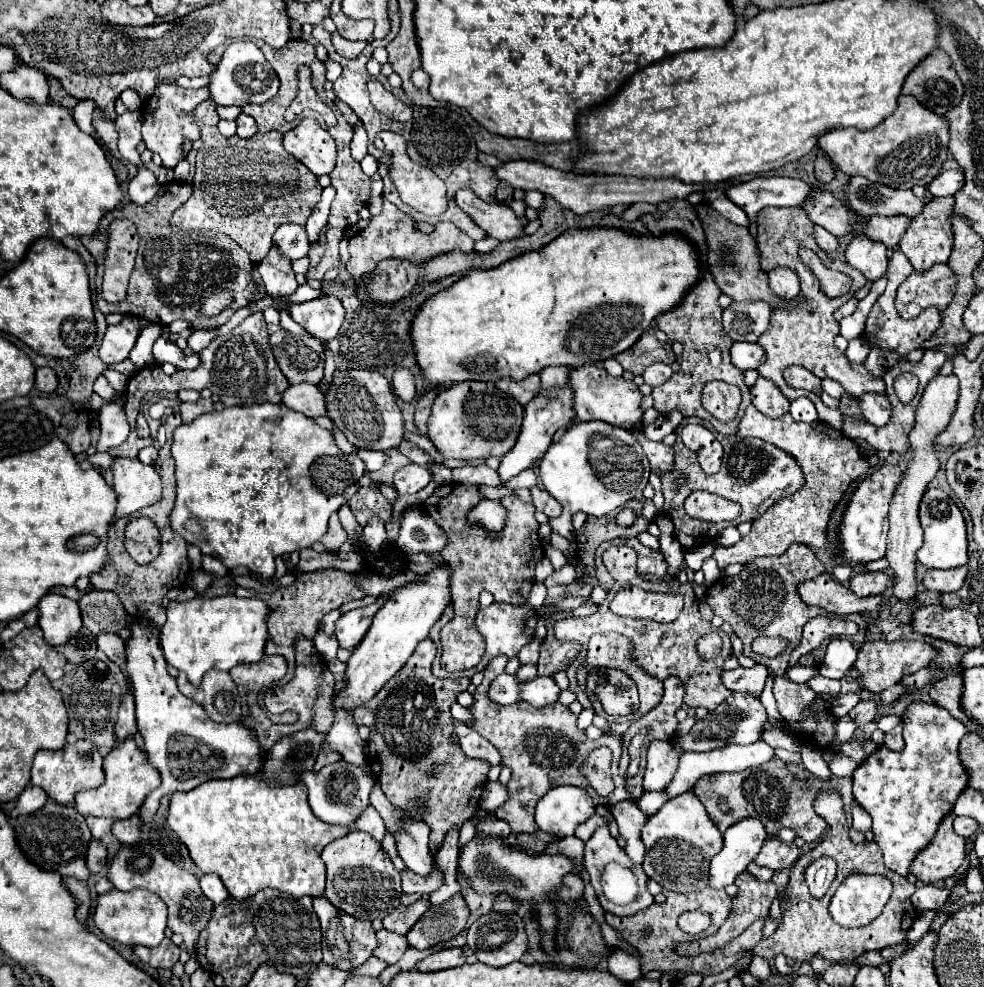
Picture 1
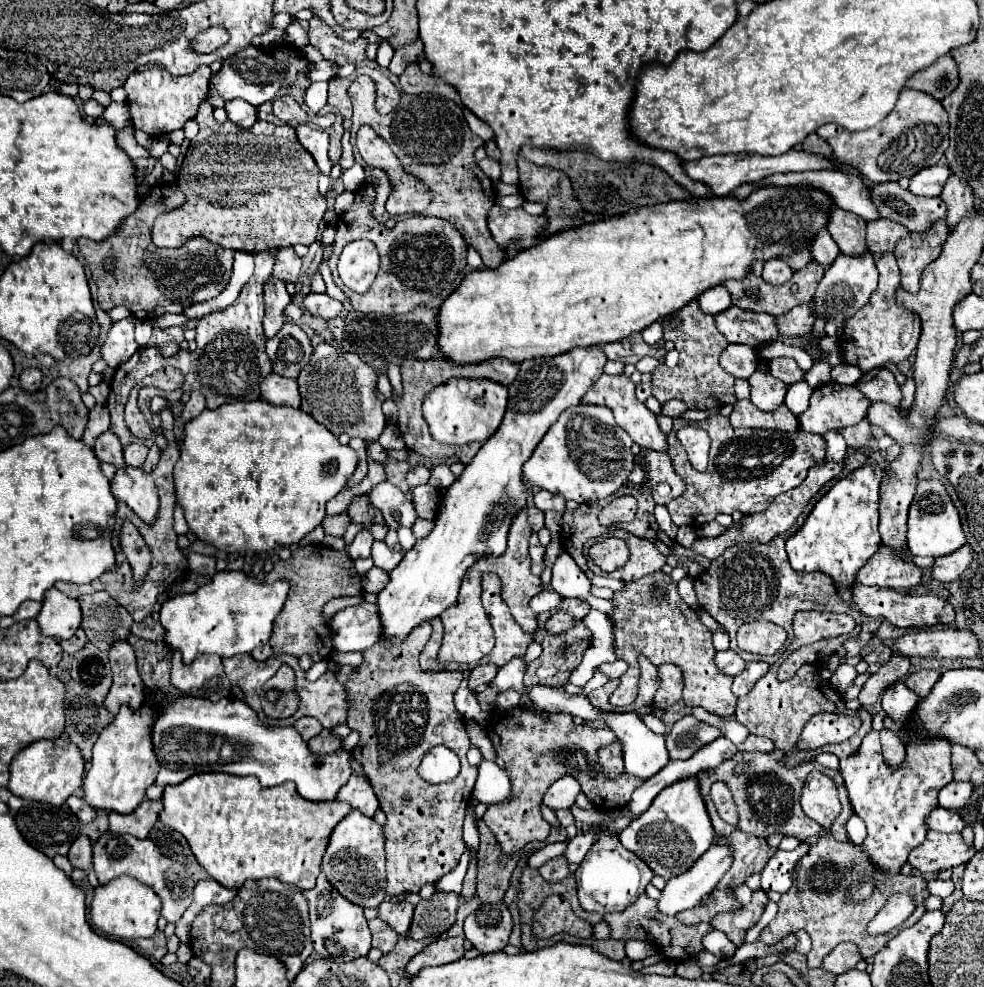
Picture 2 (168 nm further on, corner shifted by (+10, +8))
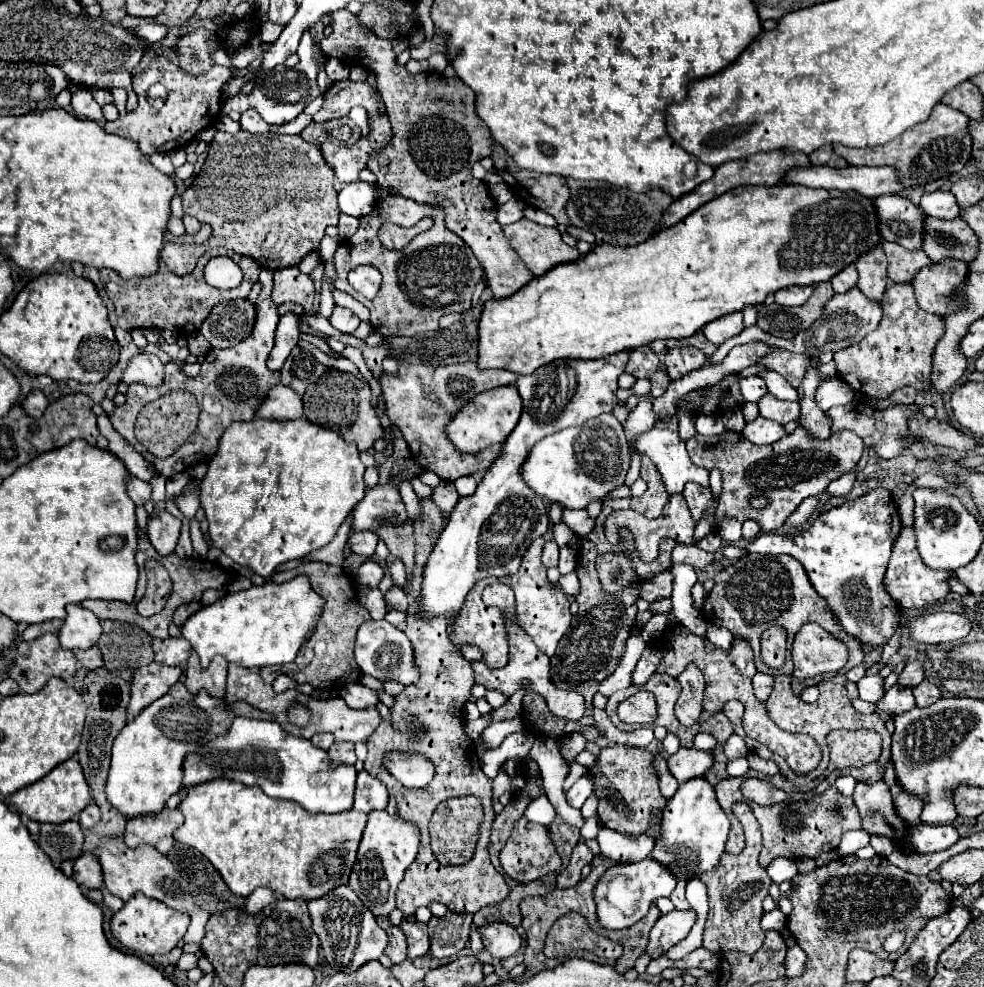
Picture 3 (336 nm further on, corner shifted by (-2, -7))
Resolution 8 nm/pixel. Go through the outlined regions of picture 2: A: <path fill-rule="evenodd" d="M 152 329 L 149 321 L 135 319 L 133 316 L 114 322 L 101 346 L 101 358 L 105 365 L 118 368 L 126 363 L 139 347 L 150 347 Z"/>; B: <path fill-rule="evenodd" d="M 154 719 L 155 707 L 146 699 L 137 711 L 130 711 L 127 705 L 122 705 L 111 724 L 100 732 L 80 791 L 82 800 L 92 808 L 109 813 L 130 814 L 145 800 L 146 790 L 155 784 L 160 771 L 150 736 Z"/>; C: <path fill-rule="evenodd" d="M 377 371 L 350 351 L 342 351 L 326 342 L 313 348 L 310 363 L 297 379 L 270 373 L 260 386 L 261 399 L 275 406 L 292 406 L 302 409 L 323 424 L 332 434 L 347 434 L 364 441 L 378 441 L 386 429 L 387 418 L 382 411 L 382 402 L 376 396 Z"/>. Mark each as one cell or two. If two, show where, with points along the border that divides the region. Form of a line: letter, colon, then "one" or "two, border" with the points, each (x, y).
A: two, border (135, 319), (134, 339), (139, 346)
B: one
C: two, border (297, 379), (301, 398), (300, 408)

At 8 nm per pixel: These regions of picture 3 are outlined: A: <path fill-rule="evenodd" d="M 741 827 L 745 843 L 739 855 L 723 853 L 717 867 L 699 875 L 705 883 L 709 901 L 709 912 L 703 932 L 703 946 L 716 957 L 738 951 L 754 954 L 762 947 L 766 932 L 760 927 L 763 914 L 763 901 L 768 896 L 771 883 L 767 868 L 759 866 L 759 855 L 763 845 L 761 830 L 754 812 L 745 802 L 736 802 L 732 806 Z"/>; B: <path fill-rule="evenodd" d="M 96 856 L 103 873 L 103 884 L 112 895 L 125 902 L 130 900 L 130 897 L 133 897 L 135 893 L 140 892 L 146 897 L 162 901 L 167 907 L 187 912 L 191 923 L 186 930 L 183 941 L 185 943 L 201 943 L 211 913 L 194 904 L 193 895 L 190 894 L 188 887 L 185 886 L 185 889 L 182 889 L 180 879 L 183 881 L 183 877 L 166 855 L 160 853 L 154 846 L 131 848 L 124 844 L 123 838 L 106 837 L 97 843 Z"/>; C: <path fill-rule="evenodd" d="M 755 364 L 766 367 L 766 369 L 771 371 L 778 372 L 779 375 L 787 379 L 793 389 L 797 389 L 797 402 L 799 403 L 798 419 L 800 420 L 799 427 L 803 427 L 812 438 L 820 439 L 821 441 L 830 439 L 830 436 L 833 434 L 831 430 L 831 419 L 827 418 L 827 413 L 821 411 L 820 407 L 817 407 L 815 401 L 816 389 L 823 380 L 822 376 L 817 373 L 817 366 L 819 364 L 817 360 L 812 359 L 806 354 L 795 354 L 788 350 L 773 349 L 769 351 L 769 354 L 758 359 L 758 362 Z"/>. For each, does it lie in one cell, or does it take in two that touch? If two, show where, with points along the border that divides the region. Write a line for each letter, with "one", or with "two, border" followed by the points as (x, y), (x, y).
A: one
B: one
C: two, border (812, 359), (806, 368), (798, 389)

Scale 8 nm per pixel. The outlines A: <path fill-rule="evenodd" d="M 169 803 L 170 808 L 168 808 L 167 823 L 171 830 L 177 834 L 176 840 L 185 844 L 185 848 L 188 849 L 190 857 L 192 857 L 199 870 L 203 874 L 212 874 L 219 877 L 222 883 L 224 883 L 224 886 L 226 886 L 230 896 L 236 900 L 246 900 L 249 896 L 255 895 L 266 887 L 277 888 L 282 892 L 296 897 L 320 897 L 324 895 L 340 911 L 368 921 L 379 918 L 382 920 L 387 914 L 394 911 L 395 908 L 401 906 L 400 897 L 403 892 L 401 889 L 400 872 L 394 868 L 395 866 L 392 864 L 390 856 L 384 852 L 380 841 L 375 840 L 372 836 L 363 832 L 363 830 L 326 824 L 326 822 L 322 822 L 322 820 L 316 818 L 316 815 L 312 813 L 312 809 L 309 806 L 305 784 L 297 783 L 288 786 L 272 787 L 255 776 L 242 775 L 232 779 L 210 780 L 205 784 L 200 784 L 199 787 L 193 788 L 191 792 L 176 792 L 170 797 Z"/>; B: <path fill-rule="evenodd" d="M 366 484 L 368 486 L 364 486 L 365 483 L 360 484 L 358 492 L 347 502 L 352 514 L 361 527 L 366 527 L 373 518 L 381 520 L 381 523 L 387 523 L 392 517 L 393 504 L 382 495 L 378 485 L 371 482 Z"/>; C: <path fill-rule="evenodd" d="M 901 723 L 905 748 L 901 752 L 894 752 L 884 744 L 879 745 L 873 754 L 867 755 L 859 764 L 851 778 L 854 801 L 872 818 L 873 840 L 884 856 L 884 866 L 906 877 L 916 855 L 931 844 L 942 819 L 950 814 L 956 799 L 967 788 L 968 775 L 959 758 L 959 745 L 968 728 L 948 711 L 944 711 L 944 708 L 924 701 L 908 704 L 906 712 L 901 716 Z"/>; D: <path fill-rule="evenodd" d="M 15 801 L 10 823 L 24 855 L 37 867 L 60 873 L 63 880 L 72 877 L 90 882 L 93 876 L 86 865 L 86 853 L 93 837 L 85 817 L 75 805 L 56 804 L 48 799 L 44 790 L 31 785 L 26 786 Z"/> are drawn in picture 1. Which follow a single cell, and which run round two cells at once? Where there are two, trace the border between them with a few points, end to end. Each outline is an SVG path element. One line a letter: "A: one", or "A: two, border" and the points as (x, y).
A: two, border (350, 831), (330, 841), (321, 851), (320, 856), (326, 871), (324, 894)
B: one
C: one
D: two, border (48, 801), (32, 813), (10, 818)

